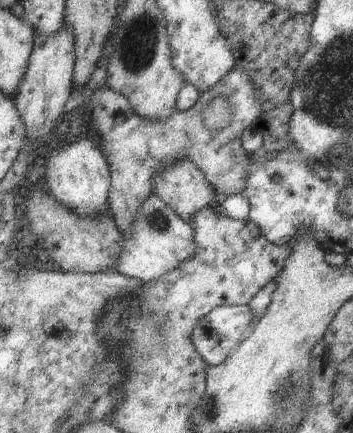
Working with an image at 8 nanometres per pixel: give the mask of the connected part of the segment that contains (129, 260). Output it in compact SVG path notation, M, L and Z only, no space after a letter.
M155 193L145 200L129 232L131 234L122 234L123 252L115 262L115 271L127 278L139 279L145 284L151 280L159 280L161 276L166 276L167 272L179 268L185 260L194 256L197 247L194 244L194 230L190 228L189 222L183 220L162 197Z

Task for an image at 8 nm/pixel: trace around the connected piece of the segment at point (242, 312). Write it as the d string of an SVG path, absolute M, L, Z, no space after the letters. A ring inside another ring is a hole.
M247 305L216 308L195 322L189 338L206 365L216 366L226 360L253 324Z

